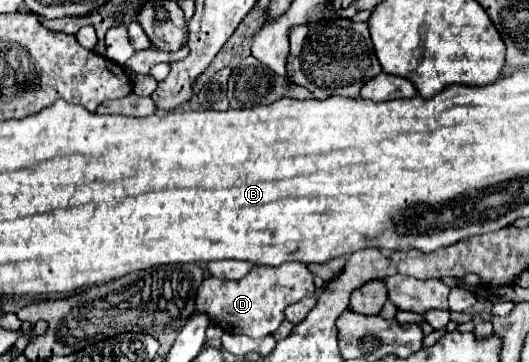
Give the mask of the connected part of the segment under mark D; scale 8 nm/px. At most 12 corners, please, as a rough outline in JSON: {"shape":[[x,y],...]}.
{"shape":[[306,264],[208,277],[196,311],[226,333],[272,335],[316,291]]}

